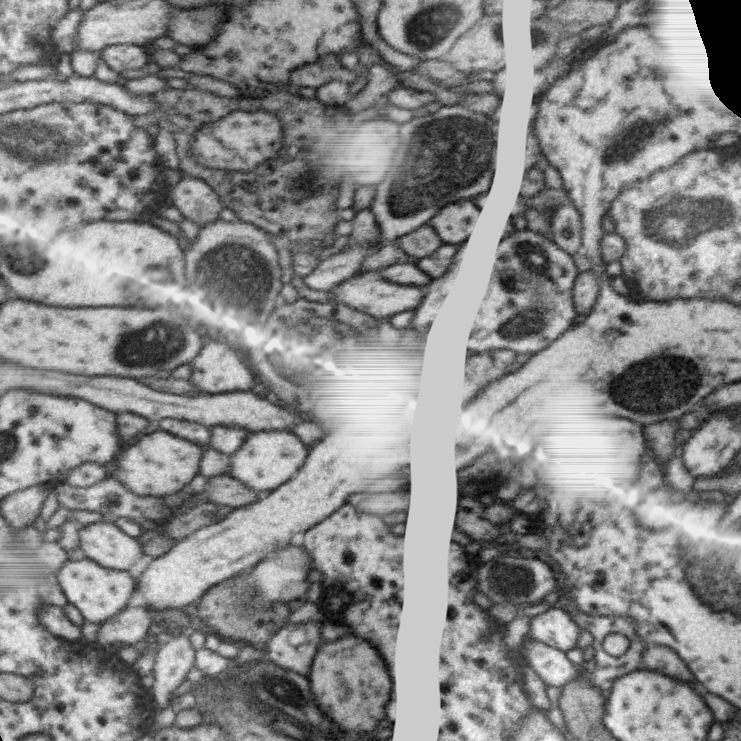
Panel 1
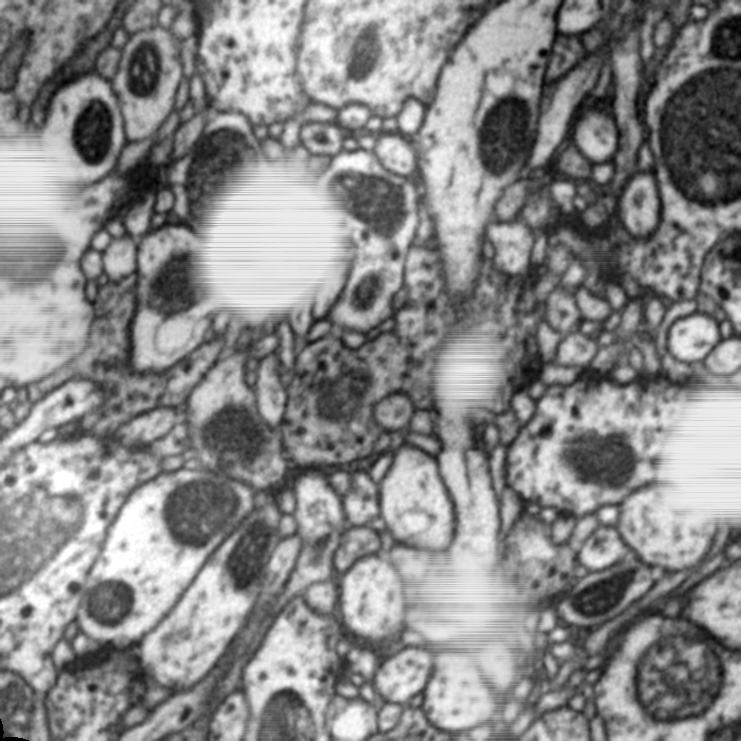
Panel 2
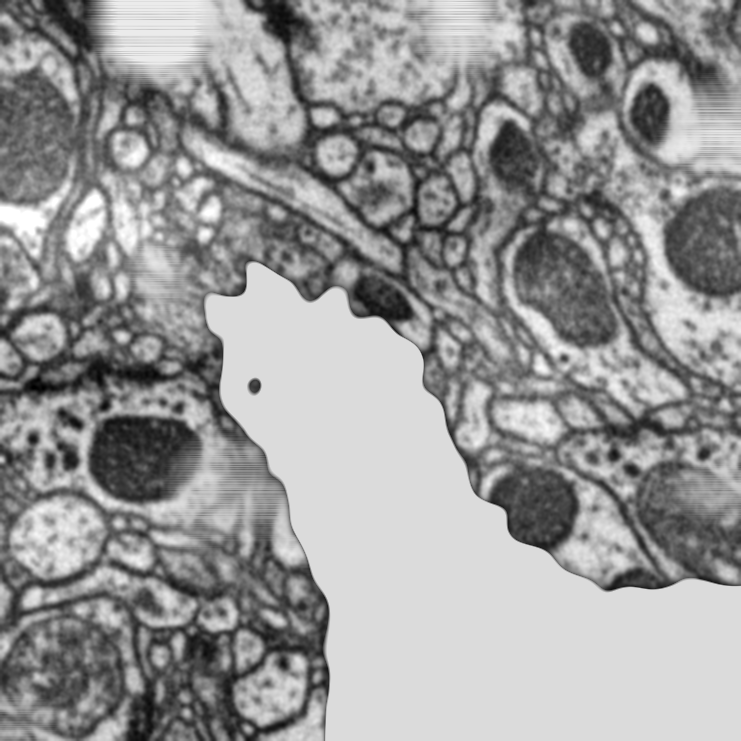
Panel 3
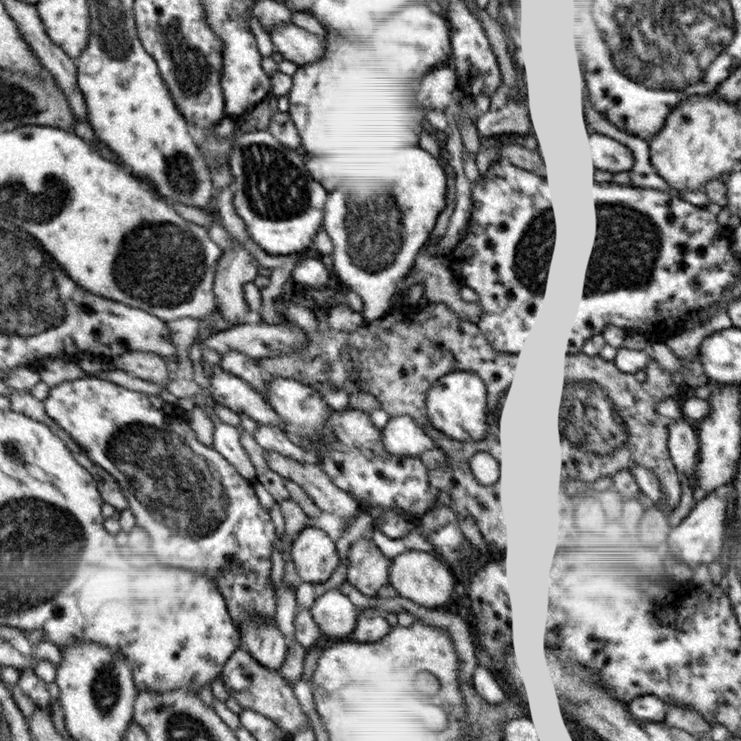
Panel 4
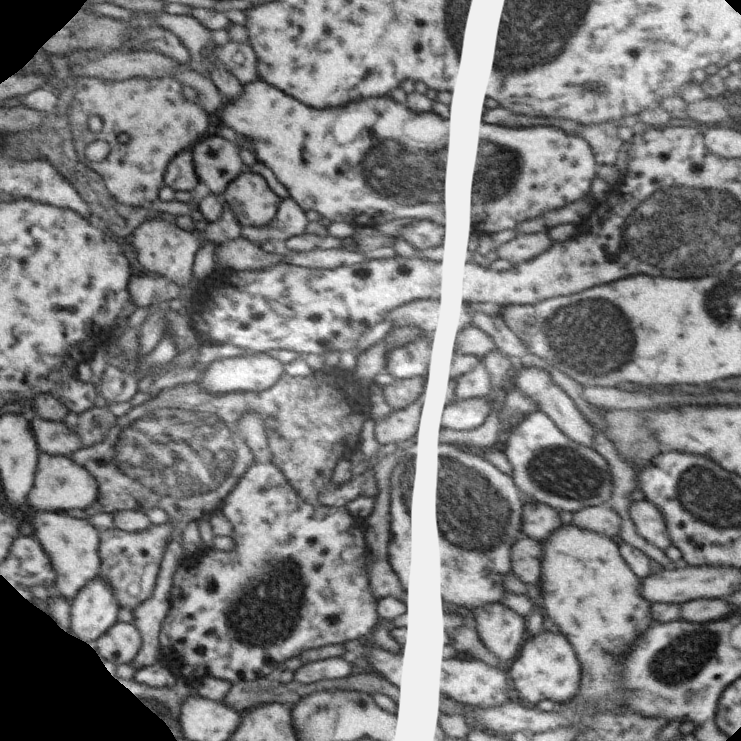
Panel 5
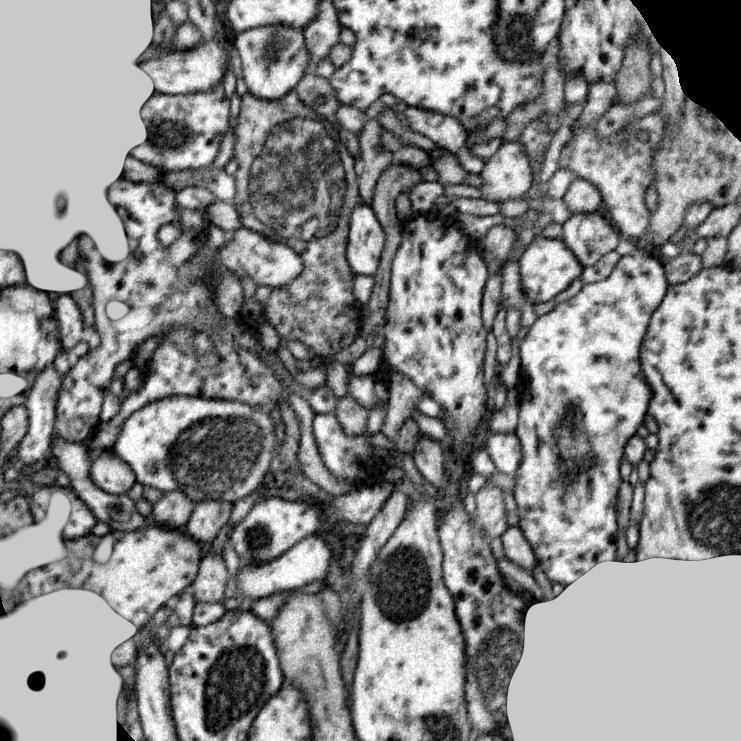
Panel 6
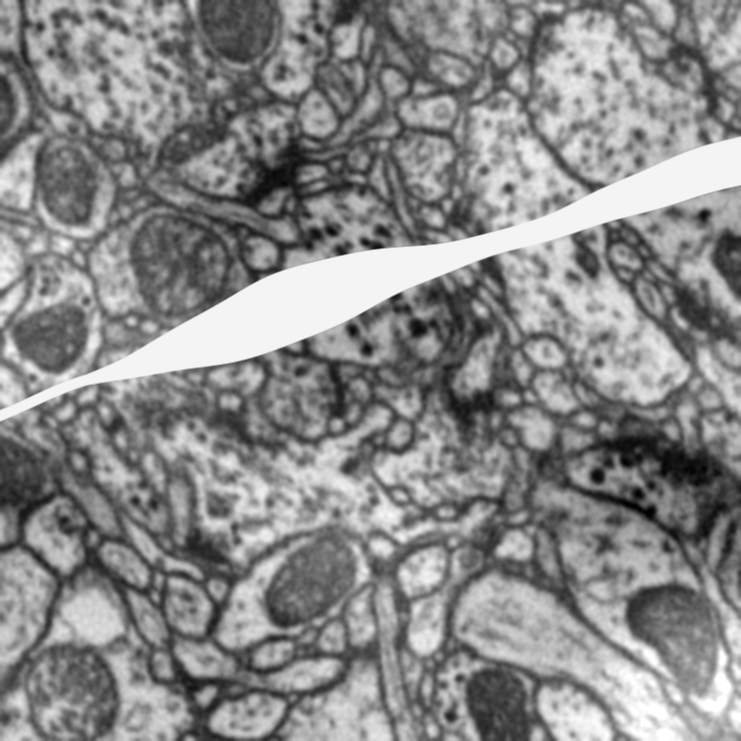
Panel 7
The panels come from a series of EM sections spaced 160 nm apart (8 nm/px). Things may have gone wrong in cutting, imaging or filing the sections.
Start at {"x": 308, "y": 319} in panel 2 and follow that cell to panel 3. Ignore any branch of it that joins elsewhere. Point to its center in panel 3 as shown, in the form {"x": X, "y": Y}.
{"x": 450, "y": 351}

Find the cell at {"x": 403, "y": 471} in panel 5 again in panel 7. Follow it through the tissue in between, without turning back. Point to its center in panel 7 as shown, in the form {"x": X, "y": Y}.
{"x": 302, "y": 584}

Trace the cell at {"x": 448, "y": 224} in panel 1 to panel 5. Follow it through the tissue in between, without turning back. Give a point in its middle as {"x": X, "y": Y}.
{"x": 252, "y": 198}

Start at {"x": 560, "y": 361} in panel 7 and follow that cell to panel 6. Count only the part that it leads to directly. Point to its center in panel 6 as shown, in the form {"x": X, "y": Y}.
{"x": 504, "y": 450}

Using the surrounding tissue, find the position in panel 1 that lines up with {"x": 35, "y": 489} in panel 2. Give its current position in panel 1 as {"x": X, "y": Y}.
{"x": 103, "y": 134}

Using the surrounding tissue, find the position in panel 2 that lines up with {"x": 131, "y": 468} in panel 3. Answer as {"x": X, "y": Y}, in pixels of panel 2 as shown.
{"x": 609, "y": 468}

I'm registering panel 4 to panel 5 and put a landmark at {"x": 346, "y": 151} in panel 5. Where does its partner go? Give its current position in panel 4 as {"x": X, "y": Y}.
{"x": 218, "y": 545}

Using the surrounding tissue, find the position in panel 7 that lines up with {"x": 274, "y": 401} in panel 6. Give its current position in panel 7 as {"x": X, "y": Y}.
{"x": 334, "y": 487}

